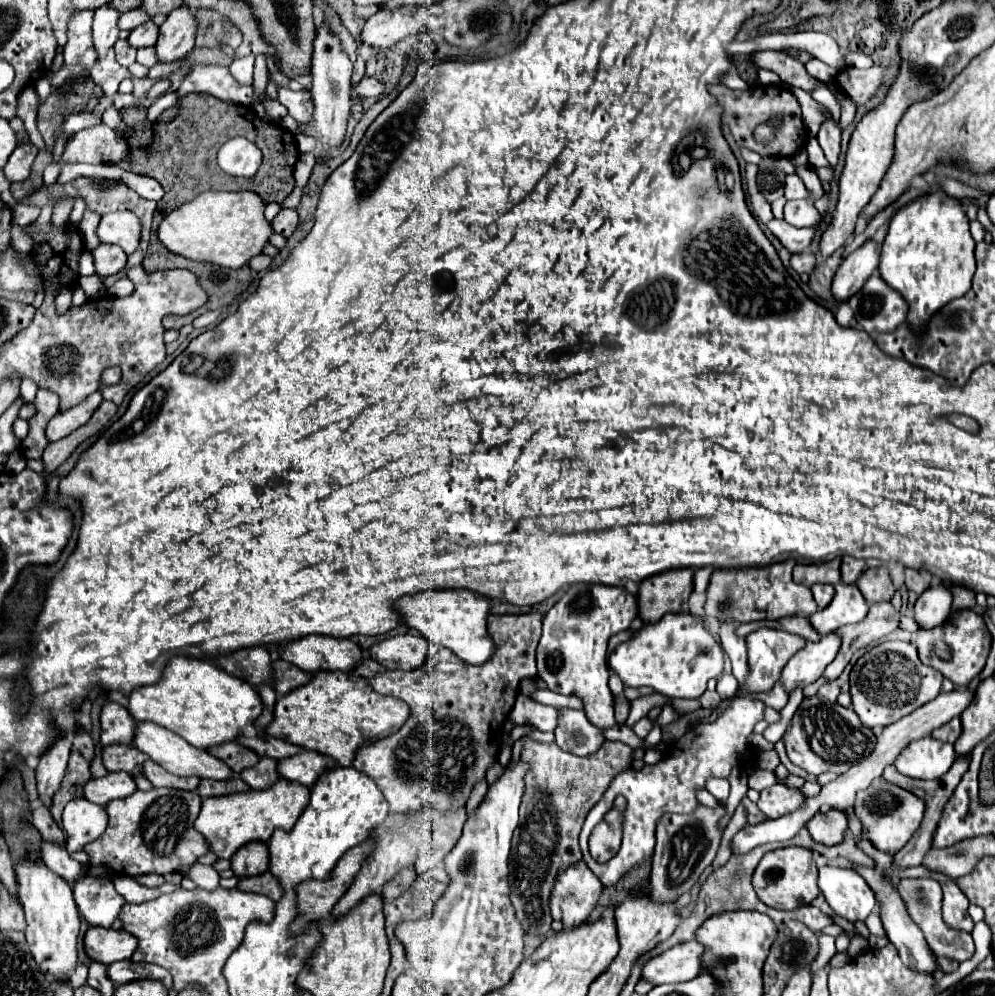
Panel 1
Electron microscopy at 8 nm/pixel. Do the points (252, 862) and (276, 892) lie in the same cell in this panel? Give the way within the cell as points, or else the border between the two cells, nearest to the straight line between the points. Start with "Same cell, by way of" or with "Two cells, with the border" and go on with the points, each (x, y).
Two cells, with the border (240, 879), (252, 876), (259, 876), (260, 874), (263, 874), (264, 872), (268, 871)

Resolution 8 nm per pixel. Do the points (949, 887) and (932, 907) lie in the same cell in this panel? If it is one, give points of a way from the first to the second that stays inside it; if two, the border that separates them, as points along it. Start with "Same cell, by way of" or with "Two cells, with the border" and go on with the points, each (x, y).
Two cells, with the border (941, 883), (941, 887), (943, 890), (942, 912), (944, 922), (947, 924), (947, 927), (953, 928), (954, 930), (961, 931), (964, 934), (971, 933)

